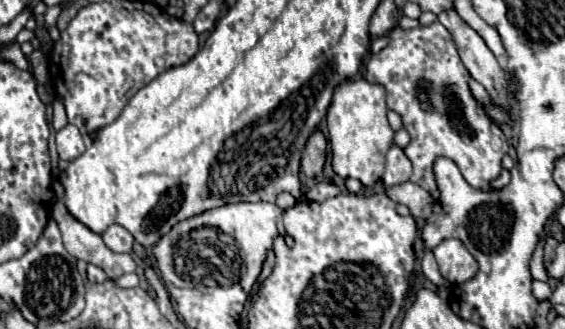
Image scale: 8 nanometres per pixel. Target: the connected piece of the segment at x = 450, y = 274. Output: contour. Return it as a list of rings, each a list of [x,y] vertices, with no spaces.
[[[459,239],[441,241],[433,249],[433,255],[437,259],[441,275],[455,285],[465,283],[467,279],[475,277],[475,273],[479,269],[475,257],[467,251],[467,247],[463,247],[463,243]]]

